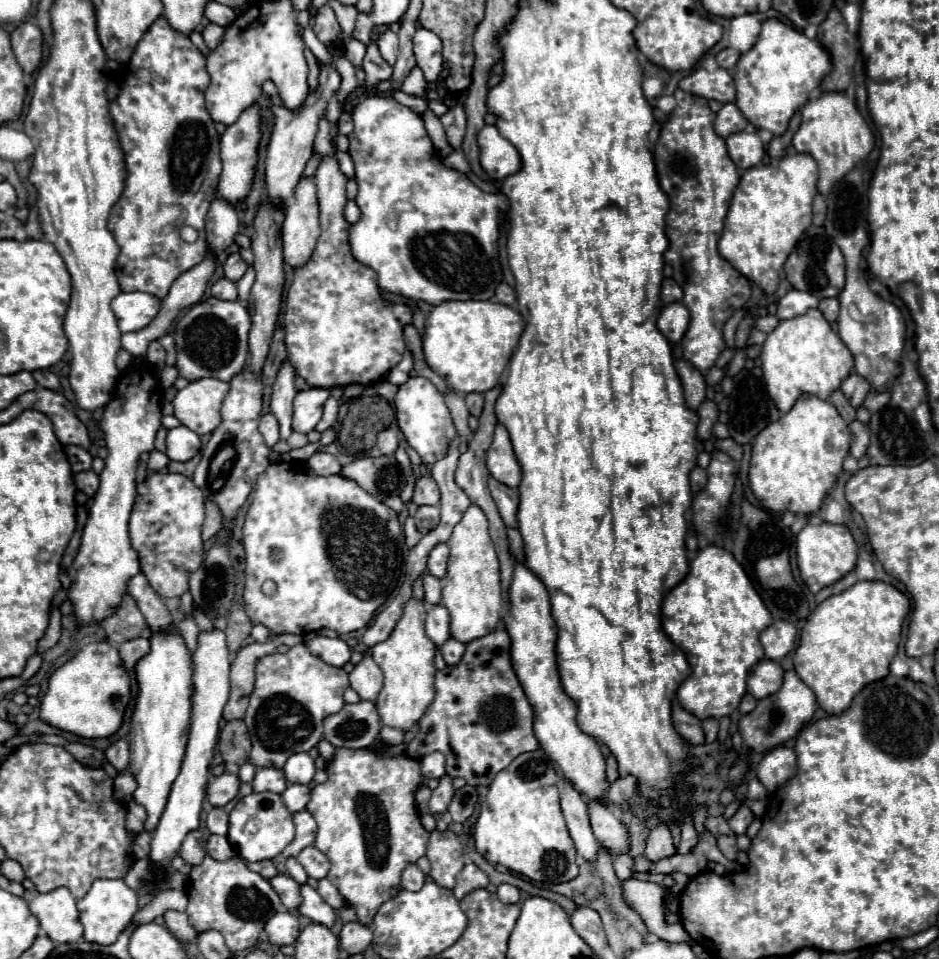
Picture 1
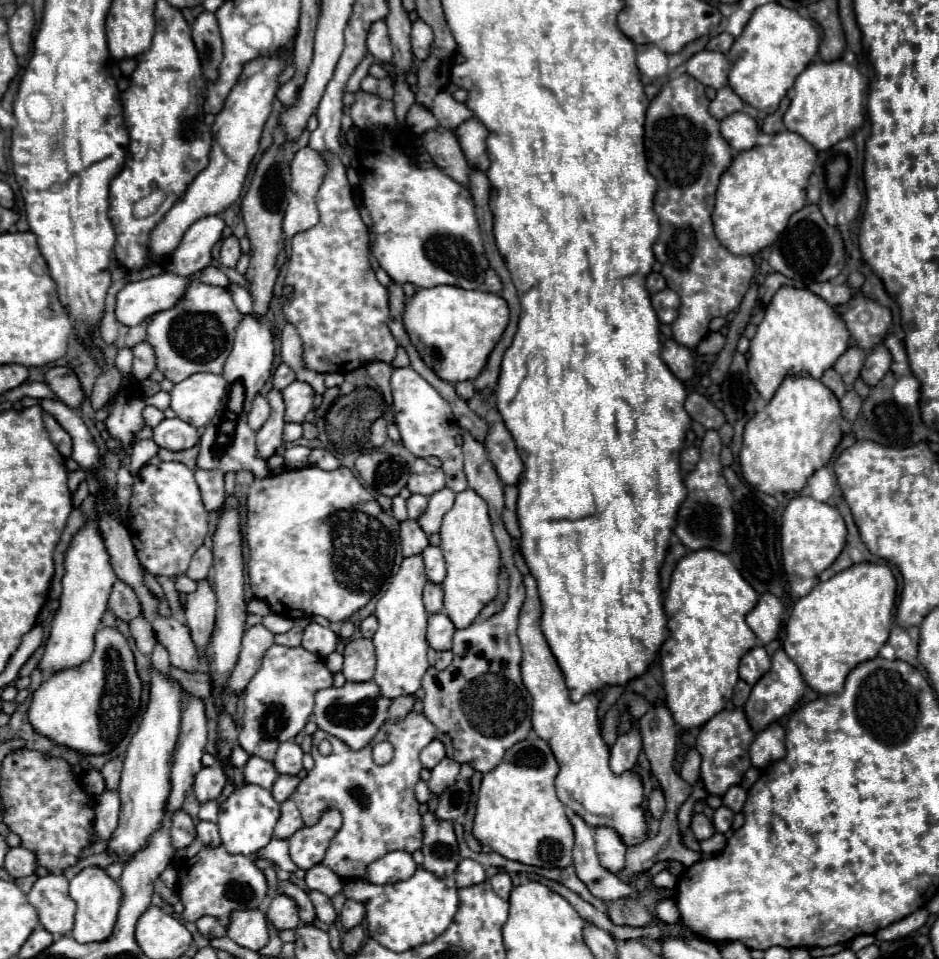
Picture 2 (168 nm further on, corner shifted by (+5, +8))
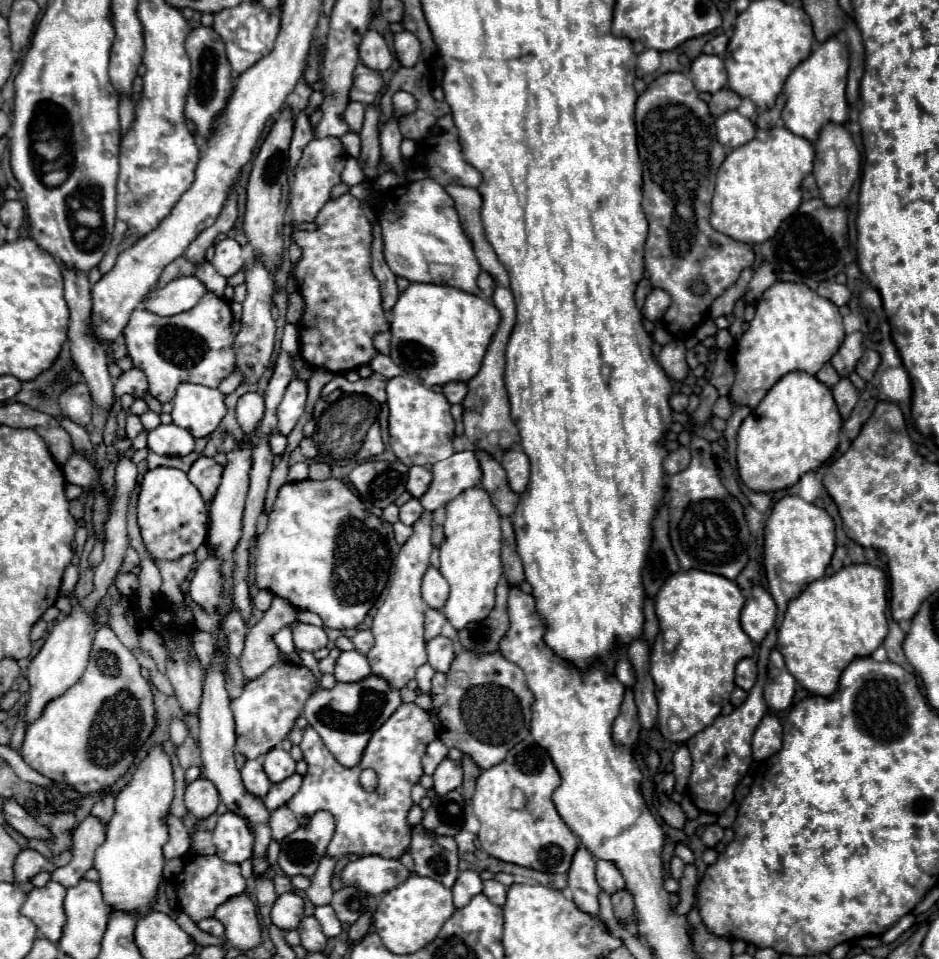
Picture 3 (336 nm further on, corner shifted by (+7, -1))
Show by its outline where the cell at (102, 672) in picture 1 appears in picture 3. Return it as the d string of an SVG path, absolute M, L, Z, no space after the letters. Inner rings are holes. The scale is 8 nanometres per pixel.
M102 626L96 630L86 672L26 728L20 754L30 768L54 782L68 784L82 794L96 794L128 772L138 748L150 738L154 726L152 690L140 674L138 660L108 626Z

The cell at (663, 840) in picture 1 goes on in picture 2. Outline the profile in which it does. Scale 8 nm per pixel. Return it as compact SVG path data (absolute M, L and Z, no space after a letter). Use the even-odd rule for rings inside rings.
M654 789L652 791L652 795L650 795L650 801L648 801L648 811L650 811L650 815L654 817L654 819L662 819L662 815L664 815L664 795L662 795L662 791L660 789Z

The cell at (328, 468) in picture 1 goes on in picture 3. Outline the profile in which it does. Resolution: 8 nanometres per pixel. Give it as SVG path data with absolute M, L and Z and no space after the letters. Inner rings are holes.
M322 462L310 464L310 478L312 480L326 480L326 478L330 478L330 466L322 464Z

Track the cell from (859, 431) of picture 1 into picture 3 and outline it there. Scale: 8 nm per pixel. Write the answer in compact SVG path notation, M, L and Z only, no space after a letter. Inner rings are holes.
M840 378L840 382L832 388L832 394L834 394L834 400L838 404L838 410L844 418L848 418L848 414L852 412L852 408L856 406L858 402L858 392L856 388L852 386L852 382L848 378Z

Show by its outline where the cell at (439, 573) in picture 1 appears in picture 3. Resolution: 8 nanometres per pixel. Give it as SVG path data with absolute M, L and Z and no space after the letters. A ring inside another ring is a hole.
M432 566L426 570L426 574L422 578L422 598L434 610L442 610L448 600L448 582Z

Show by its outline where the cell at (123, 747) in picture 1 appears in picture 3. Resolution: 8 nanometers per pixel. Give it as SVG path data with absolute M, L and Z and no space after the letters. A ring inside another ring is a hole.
M106 794L102 800L98 800L92 808L92 816L96 816L102 824L108 824L114 816L114 796Z

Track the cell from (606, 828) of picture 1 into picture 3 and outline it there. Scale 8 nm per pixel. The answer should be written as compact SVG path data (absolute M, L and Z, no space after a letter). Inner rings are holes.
M608 860L596 862L596 878L598 878L600 888L606 894L612 894L612 892L618 892L620 888L624 888L624 878L622 878L620 870Z

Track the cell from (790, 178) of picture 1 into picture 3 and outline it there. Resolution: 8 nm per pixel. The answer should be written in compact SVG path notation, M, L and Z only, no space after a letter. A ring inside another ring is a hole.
M770 128L764 138L754 138L748 144L734 148L716 174L710 224L738 242L766 242L800 206L802 178L812 172L812 162L814 144L786 128Z

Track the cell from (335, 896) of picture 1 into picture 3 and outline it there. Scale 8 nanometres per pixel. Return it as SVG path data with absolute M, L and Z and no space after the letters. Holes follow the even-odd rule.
M324 856L324 858L320 860L320 866L318 866L316 874L312 876L312 884L310 884L310 888L306 890L306 896L308 896L308 900L310 900L314 906L330 904L330 900L332 900L330 880L332 880L332 872L334 872L336 862L338 862L338 860L332 858L332 856Z

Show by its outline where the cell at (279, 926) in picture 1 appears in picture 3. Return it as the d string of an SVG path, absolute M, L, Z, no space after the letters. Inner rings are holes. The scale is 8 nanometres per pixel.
M286 892L286 894L278 896L278 900L270 912L272 922L282 930L298 928L302 916L304 916L304 900L296 892Z

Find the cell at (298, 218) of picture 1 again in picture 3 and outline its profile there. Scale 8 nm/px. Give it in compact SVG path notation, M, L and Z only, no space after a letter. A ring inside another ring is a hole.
M326 136L326 138L314 138L308 142L308 146L304 148L304 154L296 166L296 174L294 174L294 182L292 182L292 190L290 190L290 208L294 214L294 222L312 222L320 208L328 202L330 190L340 184L340 174L344 170L346 164L346 150L340 142L340 138L334 136Z

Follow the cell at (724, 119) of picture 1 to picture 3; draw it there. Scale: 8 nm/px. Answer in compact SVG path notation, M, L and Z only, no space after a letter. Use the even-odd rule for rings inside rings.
M722 88L720 92L712 94L712 100L710 100L708 106L710 106L712 116L716 118L716 116L720 116L728 110L736 110L740 106L740 102L742 102L742 98L736 96L736 92L732 92L730 88Z

